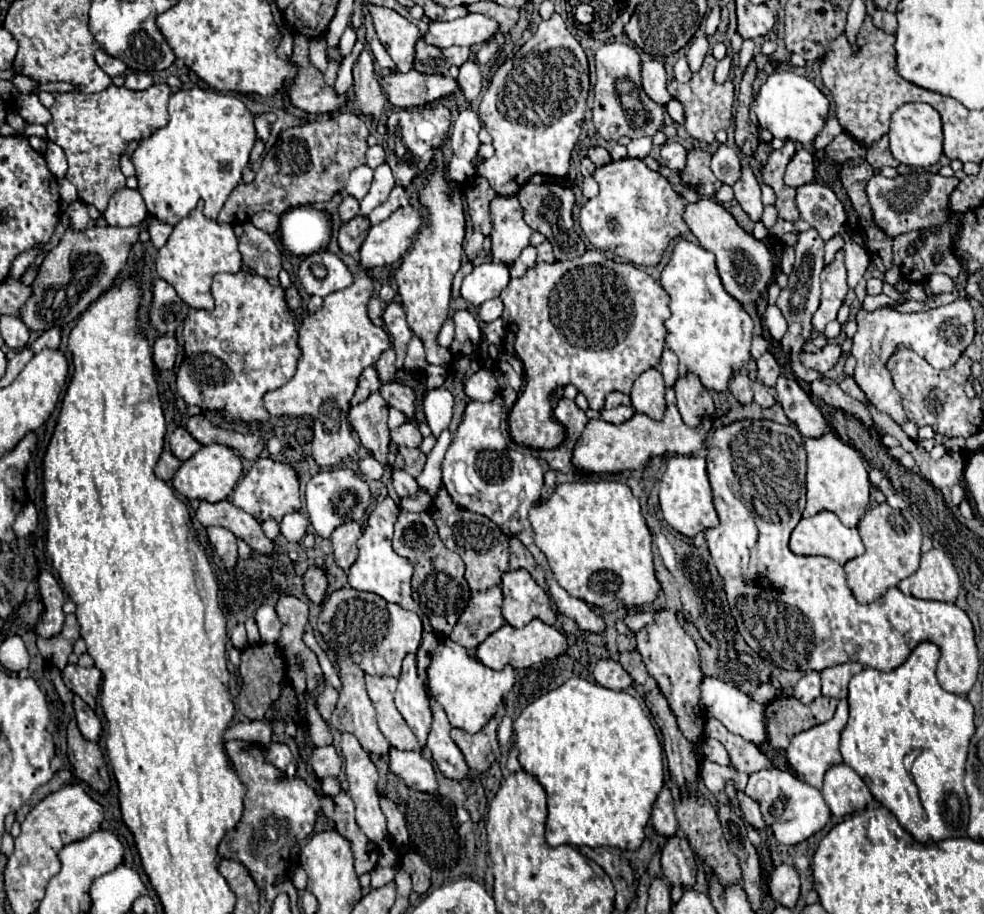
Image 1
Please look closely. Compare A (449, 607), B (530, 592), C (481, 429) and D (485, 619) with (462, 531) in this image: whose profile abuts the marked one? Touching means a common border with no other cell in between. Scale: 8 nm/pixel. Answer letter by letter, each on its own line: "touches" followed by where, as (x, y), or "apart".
A: touches (450, 550)
B: touches (502, 576)
C: touches (474, 512)
D: touches (485, 589)

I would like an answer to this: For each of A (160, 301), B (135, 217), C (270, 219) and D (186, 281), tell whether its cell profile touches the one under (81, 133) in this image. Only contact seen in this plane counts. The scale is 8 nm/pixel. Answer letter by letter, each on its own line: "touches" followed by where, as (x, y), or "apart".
A: apart
B: touches (111, 197)
C: apart
D: apart

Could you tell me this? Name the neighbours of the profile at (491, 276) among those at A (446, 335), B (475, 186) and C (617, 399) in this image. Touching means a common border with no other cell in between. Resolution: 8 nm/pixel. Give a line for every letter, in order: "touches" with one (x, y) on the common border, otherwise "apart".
A: apart
B: apart
C: apart

